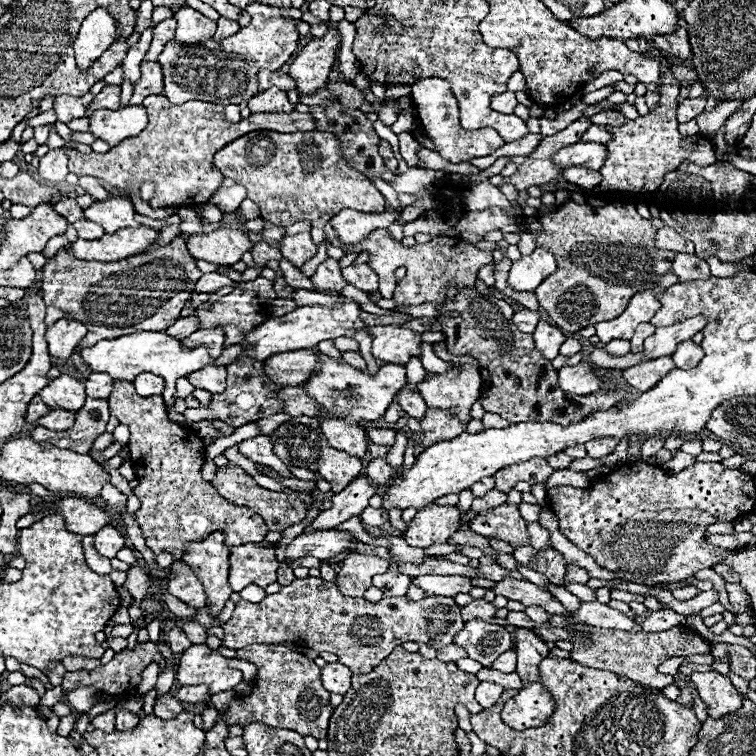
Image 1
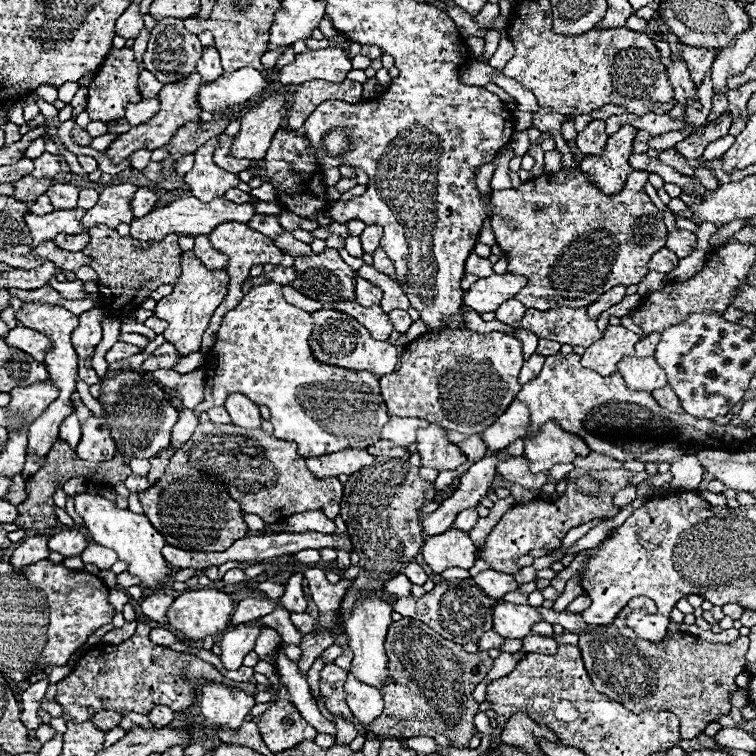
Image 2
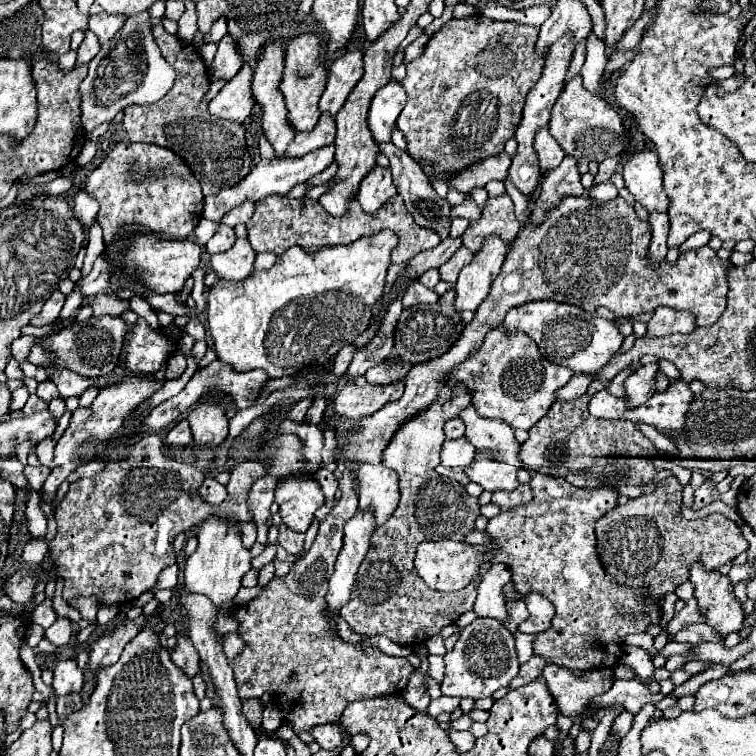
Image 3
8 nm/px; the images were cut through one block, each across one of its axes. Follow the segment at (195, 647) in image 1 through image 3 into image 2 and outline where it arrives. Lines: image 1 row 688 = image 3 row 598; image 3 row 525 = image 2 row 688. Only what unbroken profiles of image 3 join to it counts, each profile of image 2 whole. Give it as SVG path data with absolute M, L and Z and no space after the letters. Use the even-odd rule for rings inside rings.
M206 684L200 690L200 712L210 724L218 728L240 728L254 704L254 696L246 694L240 688Z

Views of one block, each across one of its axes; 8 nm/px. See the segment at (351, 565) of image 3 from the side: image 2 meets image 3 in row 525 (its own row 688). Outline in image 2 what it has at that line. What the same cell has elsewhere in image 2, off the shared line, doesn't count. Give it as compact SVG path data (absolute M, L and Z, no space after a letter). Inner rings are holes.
M352 674L348 676L348 682L346 682L346 702L356 722L362 728L368 726L372 720L376 720L376 716L380 716L384 710L380 690L356 680Z

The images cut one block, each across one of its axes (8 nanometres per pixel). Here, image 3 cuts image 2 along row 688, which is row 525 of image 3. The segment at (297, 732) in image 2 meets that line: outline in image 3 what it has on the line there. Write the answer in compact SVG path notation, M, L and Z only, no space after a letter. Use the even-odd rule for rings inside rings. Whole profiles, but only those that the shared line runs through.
M280 524L278 530L280 530L280 534L278 534L278 544L280 544L286 552L290 552L290 554L300 554L300 552L302 552L302 544L304 544L304 536L292 532L286 524Z

